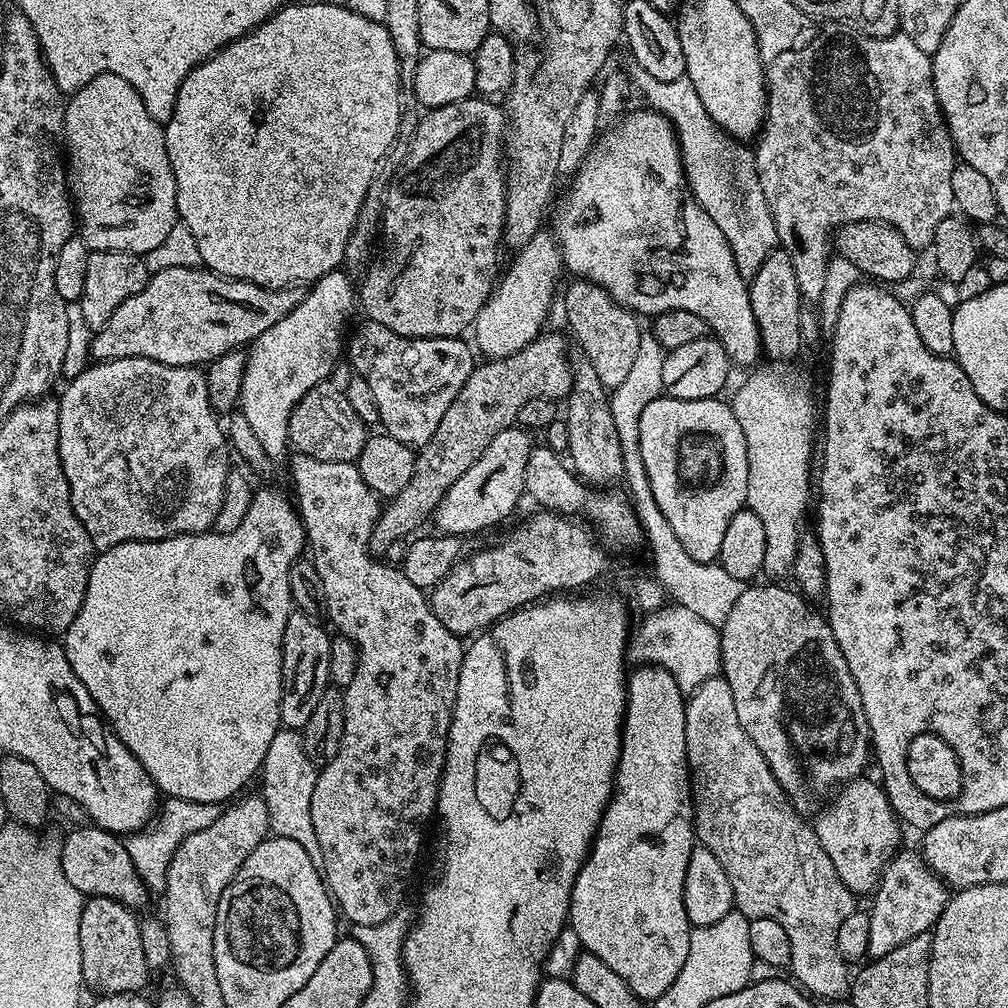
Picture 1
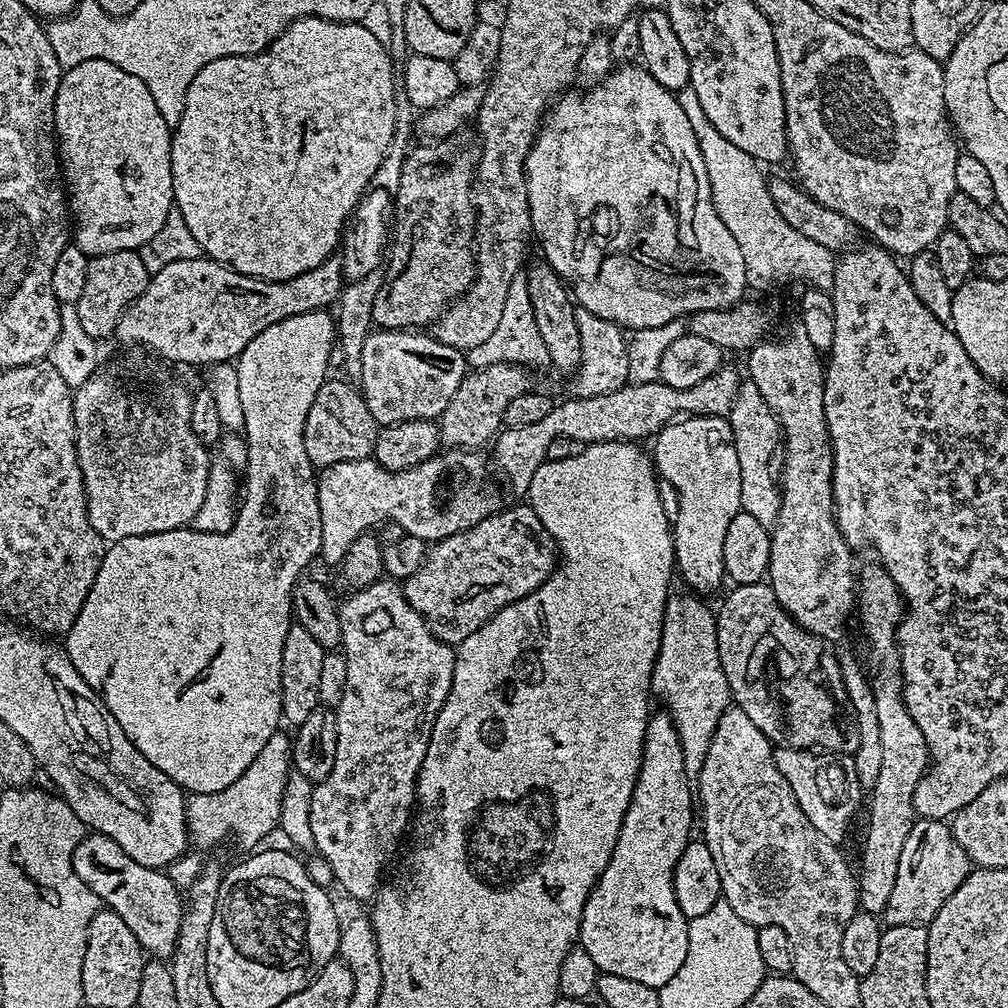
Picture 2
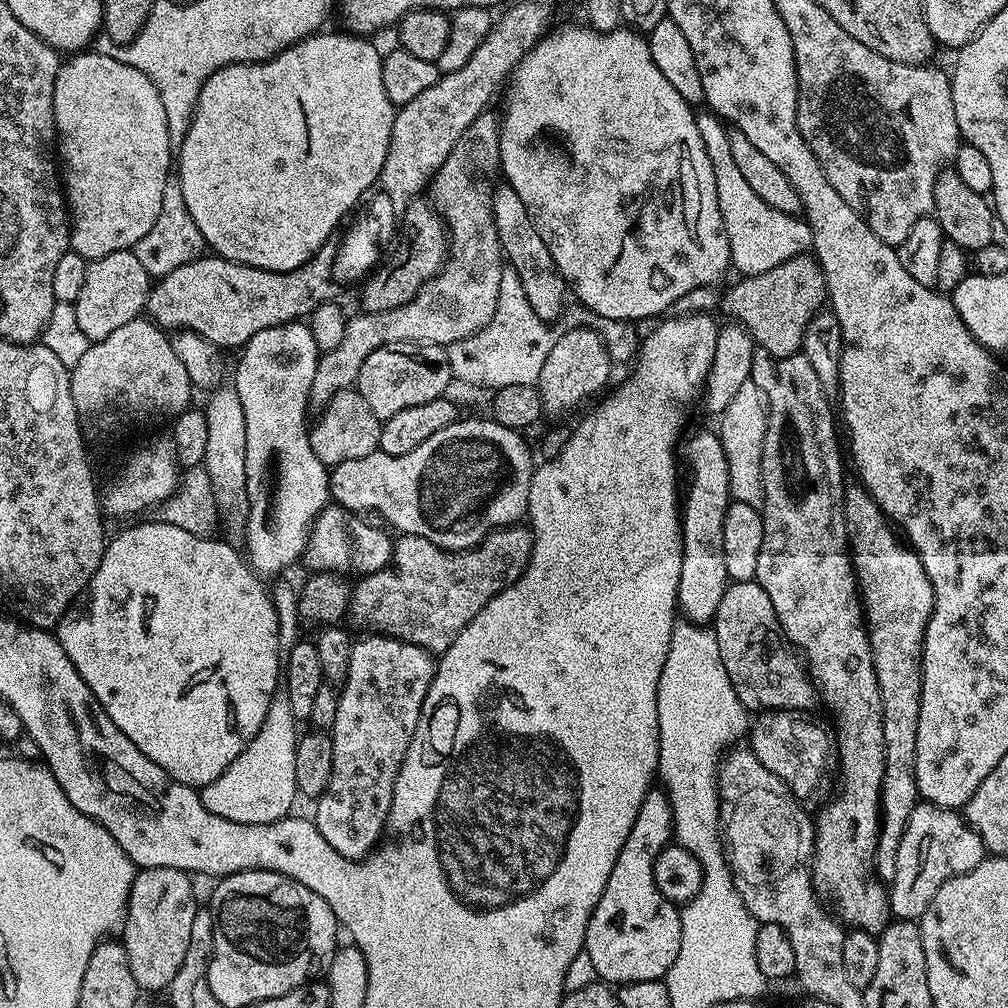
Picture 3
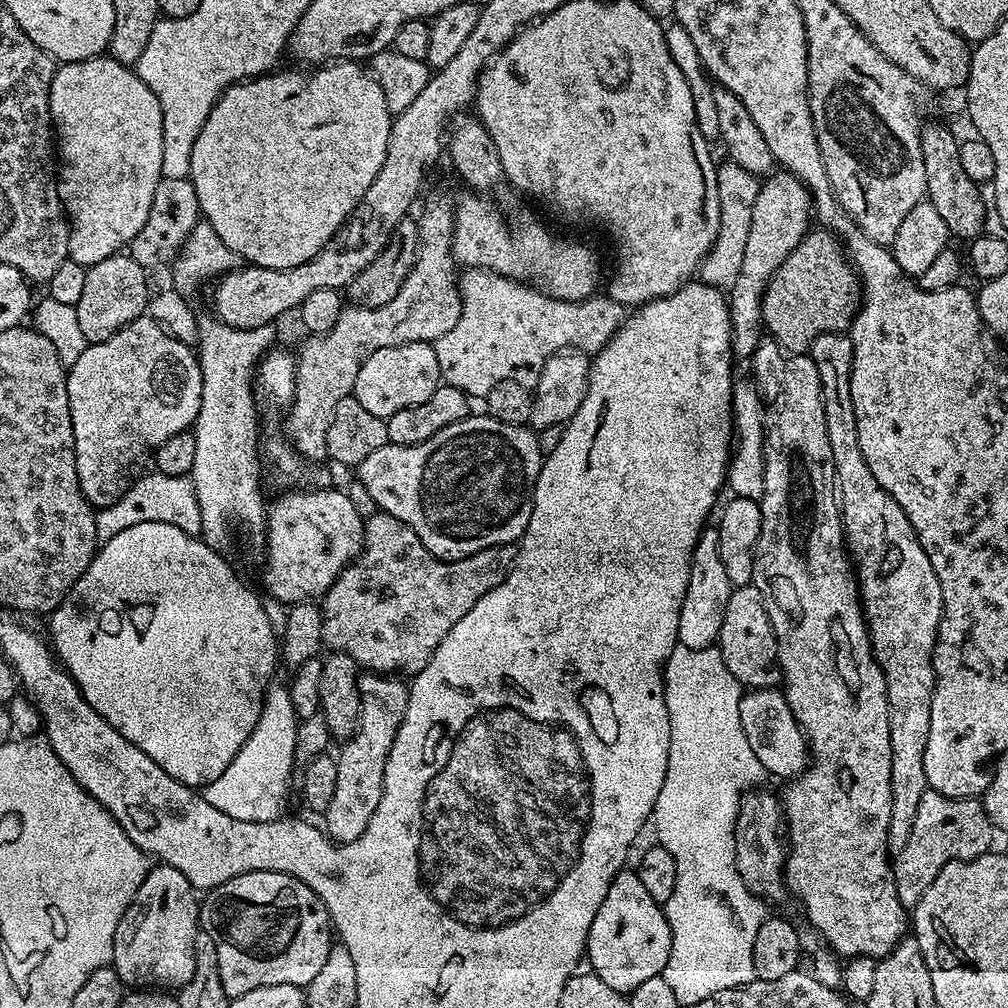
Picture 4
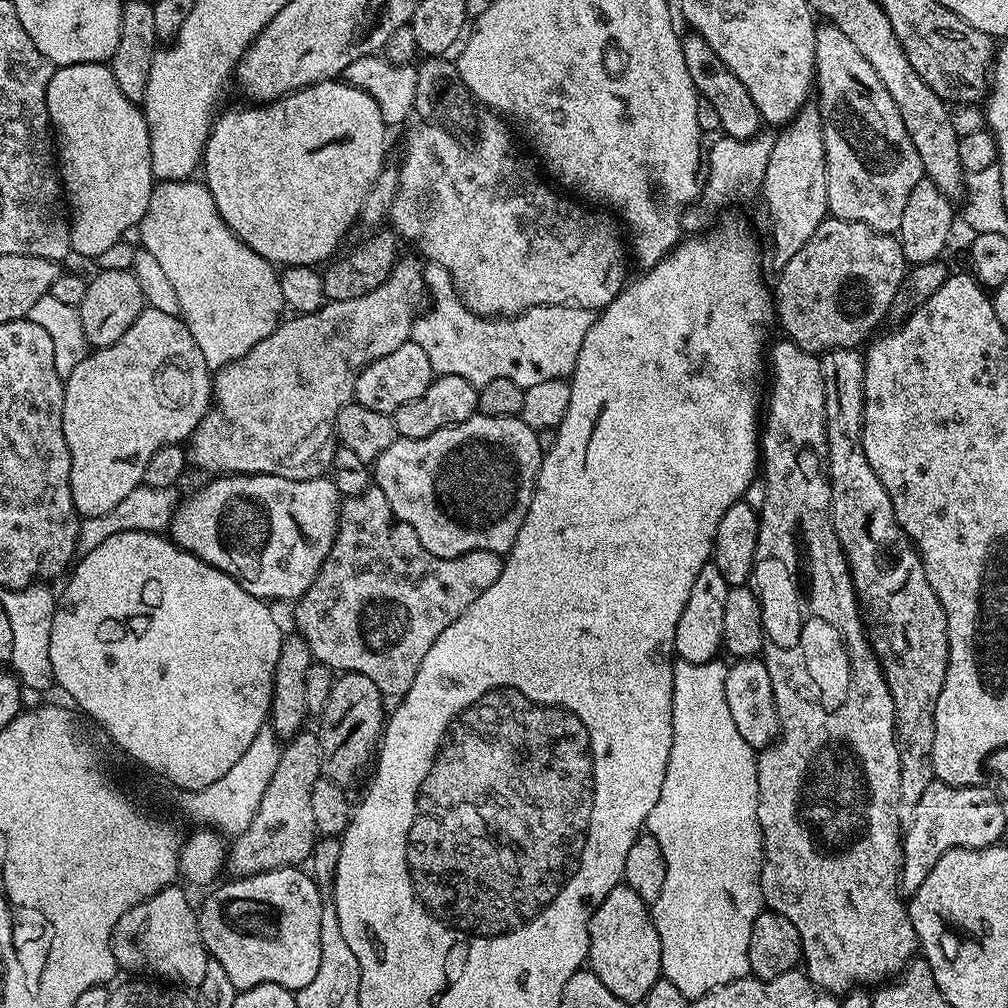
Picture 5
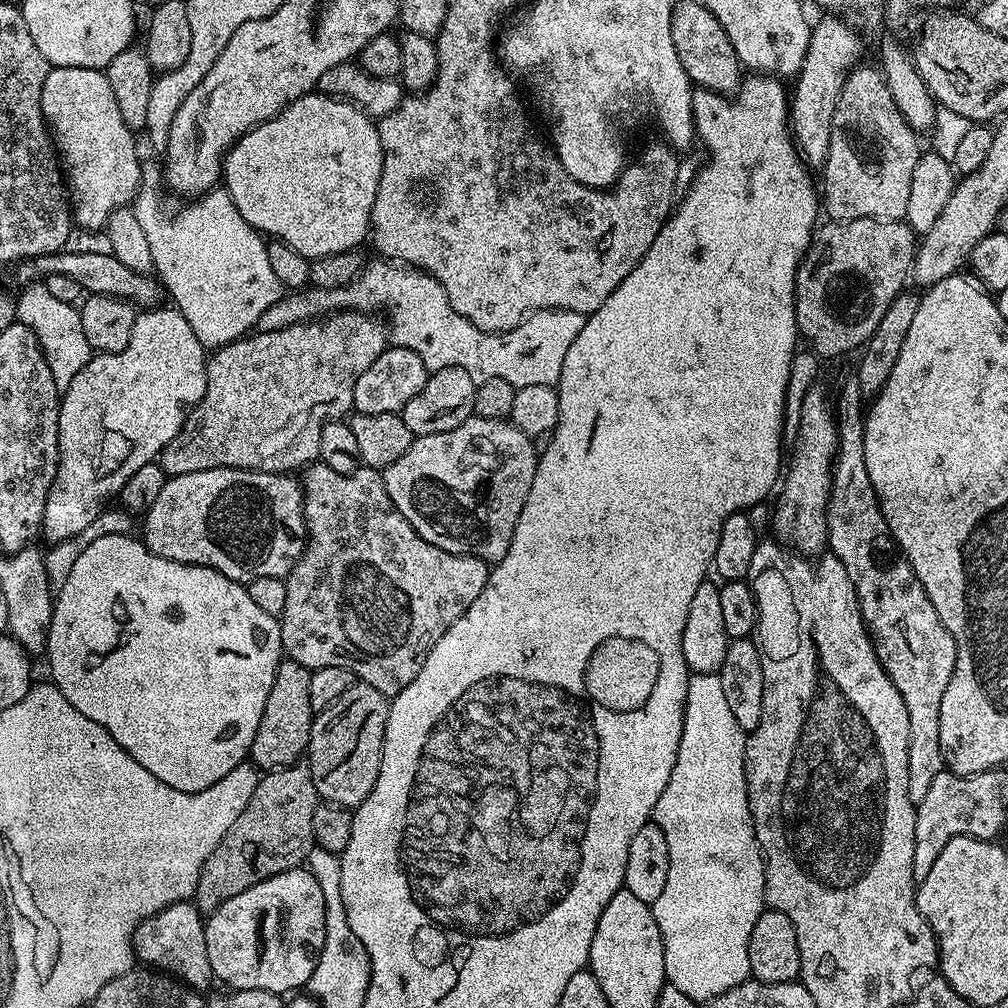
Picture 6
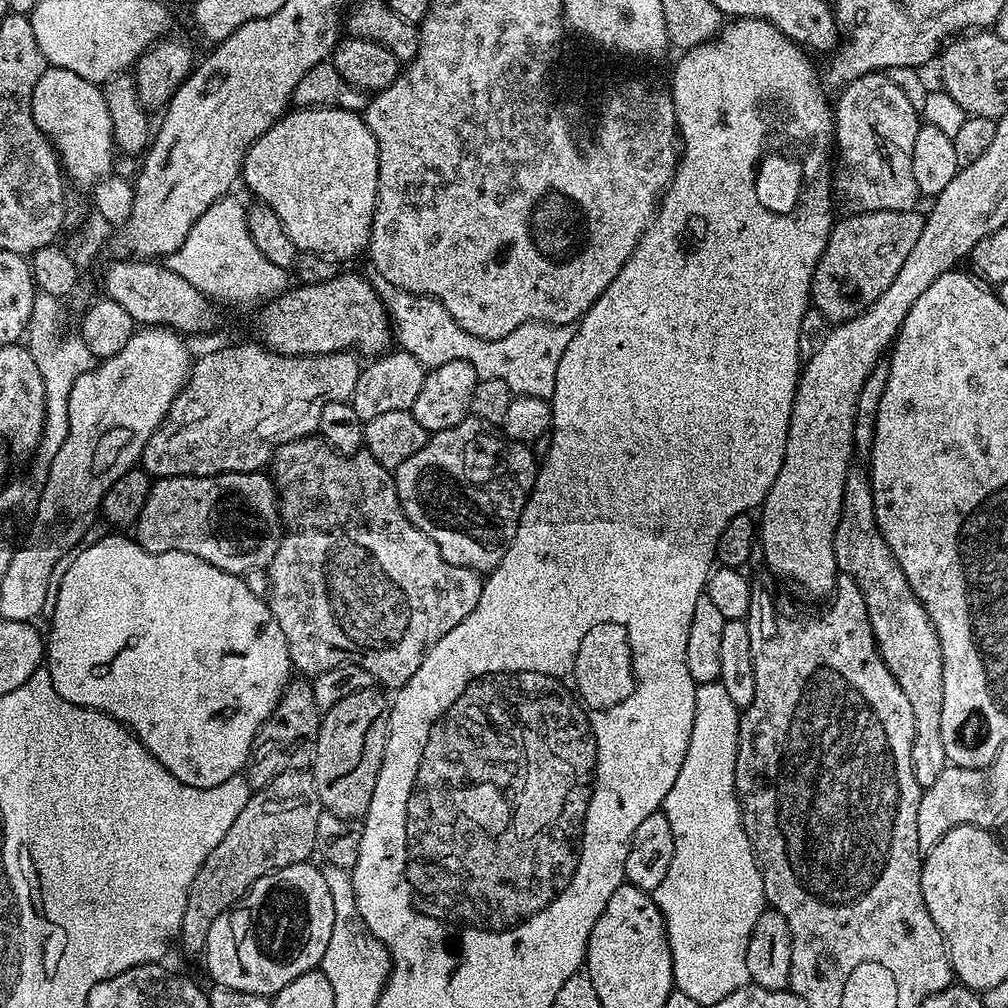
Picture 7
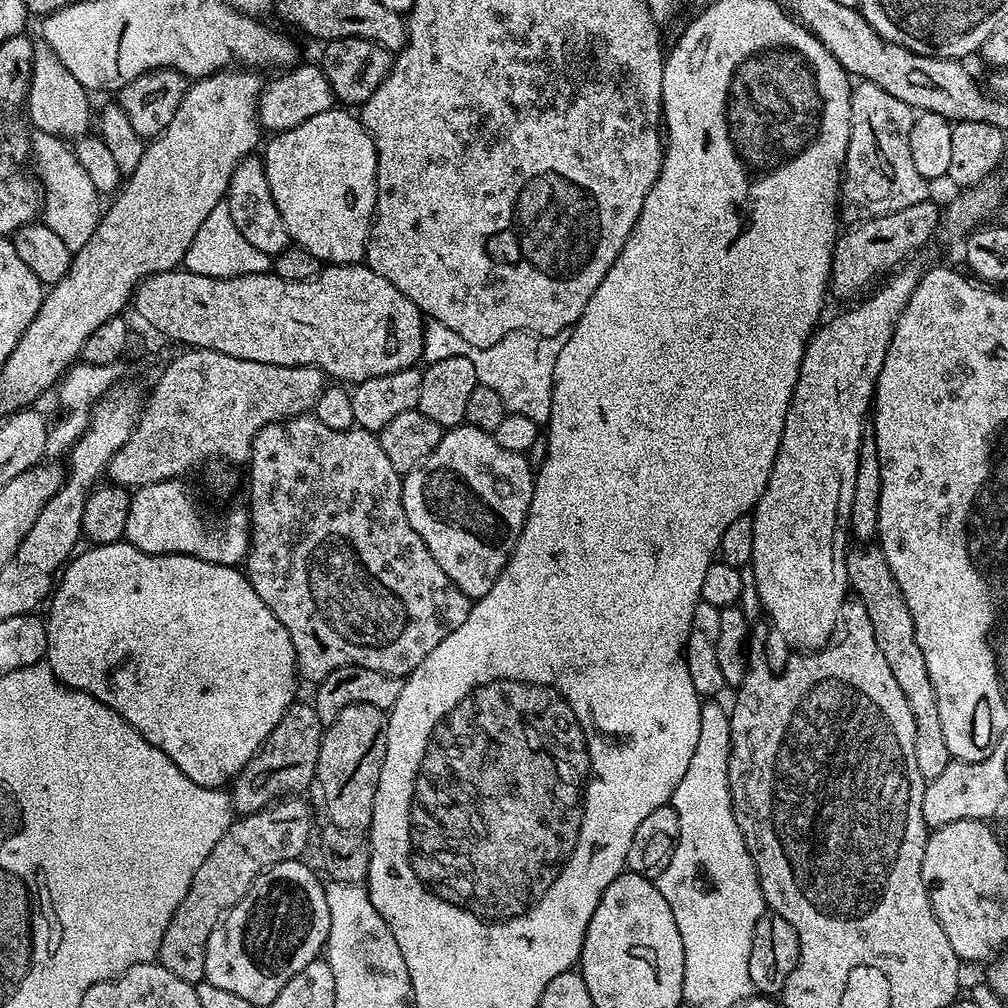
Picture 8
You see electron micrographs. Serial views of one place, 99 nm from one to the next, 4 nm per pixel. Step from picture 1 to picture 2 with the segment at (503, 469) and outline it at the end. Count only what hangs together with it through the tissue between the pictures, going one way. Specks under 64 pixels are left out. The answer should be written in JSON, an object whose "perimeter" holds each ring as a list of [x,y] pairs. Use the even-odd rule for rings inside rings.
{"perimeter":[[[721,366],[714,370],[702,382],[689,388],[675,388],[660,380],[647,382],[629,382],[624,387],[598,394],[567,398],[553,403],[550,414],[546,418],[533,422],[531,426],[505,427],[495,437],[496,464],[504,475],[504,480],[520,494],[527,493],[530,478],[534,478],[534,470],[547,460],[546,449],[551,439],[568,438],[581,445],[601,444],[606,440],[621,442],[640,442],[643,436],[655,437],[660,429],[681,416],[722,416],[727,417],[734,406],[734,398],[738,394],[742,376],[732,368]]]}

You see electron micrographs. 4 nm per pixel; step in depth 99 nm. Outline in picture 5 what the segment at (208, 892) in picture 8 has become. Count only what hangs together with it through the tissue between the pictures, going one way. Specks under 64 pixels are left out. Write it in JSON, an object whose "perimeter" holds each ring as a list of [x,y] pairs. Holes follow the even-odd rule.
{"perimeter":[[[301,730],[283,745],[278,770],[262,794],[258,814],[246,830],[235,837],[226,852],[226,872],[229,877],[257,876],[270,870],[300,866],[311,857],[318,833],[314,822],[314,809],[310,794],[314,794],[314,782],[322,779],[320,763],[322,746],[315,731]]]}

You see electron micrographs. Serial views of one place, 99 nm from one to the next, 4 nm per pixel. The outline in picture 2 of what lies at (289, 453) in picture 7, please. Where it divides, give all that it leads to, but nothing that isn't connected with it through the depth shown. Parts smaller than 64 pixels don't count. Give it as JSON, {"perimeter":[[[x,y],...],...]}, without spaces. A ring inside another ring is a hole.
{"perimeter":[[[521,502],[513,508],[501,507],[482,522],[435,541],[425,551],[420,569],[403,581],[402,588],[407,607],[424,617],[428,629],[442,642],[458,646],[498,610],[538,590],[557,563],[552,535],[538,522],[532,505]]]}

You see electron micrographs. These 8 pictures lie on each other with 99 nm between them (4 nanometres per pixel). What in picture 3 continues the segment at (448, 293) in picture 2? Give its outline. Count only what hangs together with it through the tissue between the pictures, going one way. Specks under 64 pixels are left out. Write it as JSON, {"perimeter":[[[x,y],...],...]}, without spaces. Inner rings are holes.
{"perimeter":[[[417,198],[407,205],[402,212],[402,231],[398,236],[396,253],[392,257],[385,259],[363,281],[364,289],[360,292],[361,309],[364,312],[385,312],[386,310],[394,310],[398,306],[402,306],[406,302],[410,302],[418,294],[418,290],[422,290],[422,286],[426,281],[432,280],[439,274],[440,269],[444,267],[445,260],[448,259],[448,229],[444,226],[444,219],[440,213],[432,207],[427,199]]]}

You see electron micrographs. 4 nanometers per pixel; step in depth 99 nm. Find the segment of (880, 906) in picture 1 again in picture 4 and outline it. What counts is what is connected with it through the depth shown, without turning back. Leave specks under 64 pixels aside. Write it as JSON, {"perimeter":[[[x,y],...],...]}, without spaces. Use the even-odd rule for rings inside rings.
{"perimeter":[[[931,790],[924,792],[922,794],[922,799],[918,801],[918,814],[914,814],[914,826],[910,830],[910,838],[906,838],[906,846],[902,846],[902,850],[895,853],[894,863],[892,864],[894,886],[898,890],[898,902],[902,902],[902,906],[905,910],[915,908],[916,903],[922,898],[922,894],[926,890],[926,886],[930,886],[930,882],[934,882],[934,878],[938,878],[938,870],[942,870],[942,866],[946,866],[952,860],[973,860],[975,856],[984,855],[985,852],[989,851],[989,849],[993,847],[992,835],[994,835],[992,823],[988,821],[986,810],[979,799],[969,798],[967,800],[963,800],[962,798],[950,798],[949,796],[943,796],[942,794],[938,794]]]}

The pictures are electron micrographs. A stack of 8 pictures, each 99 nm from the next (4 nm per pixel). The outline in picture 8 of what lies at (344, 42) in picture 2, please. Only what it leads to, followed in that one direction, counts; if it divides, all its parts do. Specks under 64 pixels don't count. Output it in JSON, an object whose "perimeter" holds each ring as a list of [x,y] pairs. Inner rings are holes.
{"perimeter":[[[333,106],[322,114],[314,114],[314,118],[306,118],[306,122],[294,126],[294,130],[275,133],[272,141],[263,145],[264,152],[262,148],[270,194],[274,194],[278,214],[282,214],[282,222],[286,222],[289,237],[325,265],[361,263],[376,214],[376,147],[364,125],[348,112],[351,111]]]}

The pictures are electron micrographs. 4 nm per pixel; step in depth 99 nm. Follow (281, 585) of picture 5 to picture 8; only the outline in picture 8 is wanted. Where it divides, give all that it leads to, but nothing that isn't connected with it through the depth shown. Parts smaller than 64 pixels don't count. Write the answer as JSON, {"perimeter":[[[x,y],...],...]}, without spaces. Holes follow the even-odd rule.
{"perimeter":[[[179,479],[143,484],[132,492],[124,540],[151,556],[183,554],[211,564],[239,565],[250,543],[250,513],[247,507],[232,508],[221,516],[204,517],[200,504]]]}

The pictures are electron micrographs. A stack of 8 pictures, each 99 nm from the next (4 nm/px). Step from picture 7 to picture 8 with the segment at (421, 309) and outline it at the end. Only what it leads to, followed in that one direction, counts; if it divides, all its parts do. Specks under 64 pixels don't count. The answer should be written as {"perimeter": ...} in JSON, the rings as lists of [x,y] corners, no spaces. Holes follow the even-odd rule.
{"perimeter":[[[428,320],[424,325],[423,359],[433,364],[442,362],[442,358],[470,358],[470,362],[474,362],[477,381],[490,386],[490,390],[502,398],[508,412],[522,414],[535,424],[544,426],[552,413],[554,362],[558,362],[558,350],[562,350],[564,341],[563,335],[538,336],[531,332],[511,332],[494,346],[469,348],[466,338],[458,338],[450,326],[442,326],[442,322],[437,320]]]}

